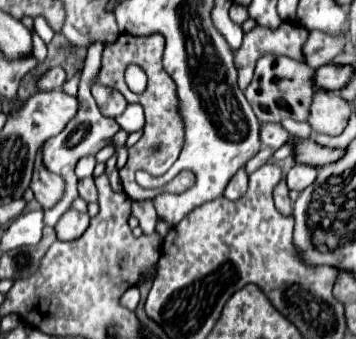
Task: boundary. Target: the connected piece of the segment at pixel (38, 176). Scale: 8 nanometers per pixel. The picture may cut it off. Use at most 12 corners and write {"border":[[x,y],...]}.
{"border":[[36,155],[30,189],[44,209],[60,199],[64,181]]}

